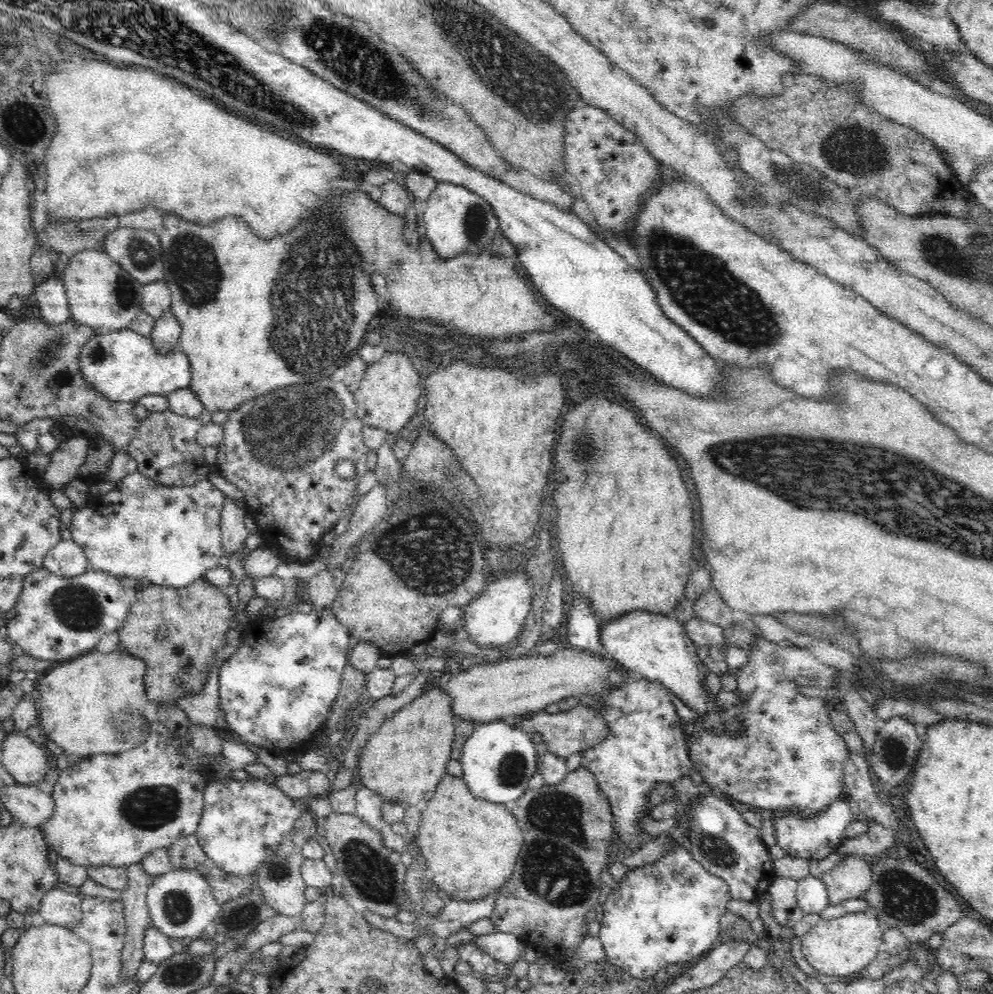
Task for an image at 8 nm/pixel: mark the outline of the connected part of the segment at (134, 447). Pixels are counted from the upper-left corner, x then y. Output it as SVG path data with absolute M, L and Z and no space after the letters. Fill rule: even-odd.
M169 408L164 412L153 412L139 421L134 436L129 442L127 453L136 460L138 472L156 483L166 486L192 486L195 482L204 480L208 475L208 463L204 459L204 447L196 442L197 432L202 428L202 421L198 418L180 416Z

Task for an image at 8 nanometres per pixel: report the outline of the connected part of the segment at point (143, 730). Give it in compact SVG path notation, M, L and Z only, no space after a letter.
M93 650L65 664L48 669L40 676L37 686L40 698L37 701L39 729L44 739L54 740L66 754L86 758L95 754L116 754L144 743L150 732L150 723L144 712L148 706L148 695L144 674L146 662L126 651L101 654Z

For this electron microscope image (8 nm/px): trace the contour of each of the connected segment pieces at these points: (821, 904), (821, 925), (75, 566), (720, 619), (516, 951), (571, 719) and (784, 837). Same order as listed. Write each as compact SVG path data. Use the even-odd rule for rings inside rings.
M809 874L797 881L796 900L805 914L822 912L829 904L828 891L822 879Z
M869 912L845 914L830 920L821 918L800 941L804 957L818 972L848 977L865 969L878 956L883 948L883 925Z
M62 539L44 556L44 567L51 574L73 578L90 569L88 557L81 546L73 540Z
M711 587L699 600L694 602L694 613L697 618L706 620L711 624L717 625L726 629L730 627L733 623L733 610L730 609L726 602L723 600L722 596Z
M497 931L487 935L474 936L470 942L482 949L486 954L510 966L518 958L523 958L526 944L516 934Z
M582 704L571 708L571 710L558 712L558 714L547 714L544 711L531 714L516 726L531 736L536 733L540 734L543 740L542 746L552 754L564 759L568 758L570 754L584 752L596 746L610 733L608 723L602 719L602 715L598 714L598 710L585 707Z
M843 799L833 802L827 809L818 813L798 812L794 816L776 818L773 823L776 829L777 845L782 850L786 850L789 856L808 860L811 864L812 860L817 862L836 852L840 843L844 842L844 831L857 820L858 816L852 813L852 806L849 806L848 801Z

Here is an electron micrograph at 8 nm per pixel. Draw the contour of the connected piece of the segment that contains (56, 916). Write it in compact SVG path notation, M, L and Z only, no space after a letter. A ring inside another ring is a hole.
M59 888L49 890L38 910L37 920L72 930L82 918L82 895Z

